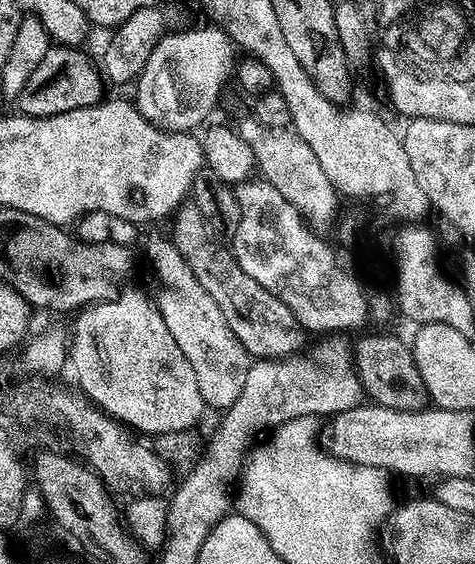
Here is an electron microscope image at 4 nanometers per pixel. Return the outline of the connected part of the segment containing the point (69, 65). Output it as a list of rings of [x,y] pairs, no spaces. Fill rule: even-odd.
[[[52,45],[46,53],[38,67],[34,69],[26,81],[25,87],[22,89],[18,98],[19,110],[25,115],[33,115],[41,119],[42,117],[50,117],[58,113],[66,113],[70,109],[82,109],[83,107],[92,107],[95,103],[101,102],[105,98],[104,92],[105,80],[102,78],[102,71],[99,66],[88,55],[83,55],[83,50],[75,47],[66,47],[63,45]]]

